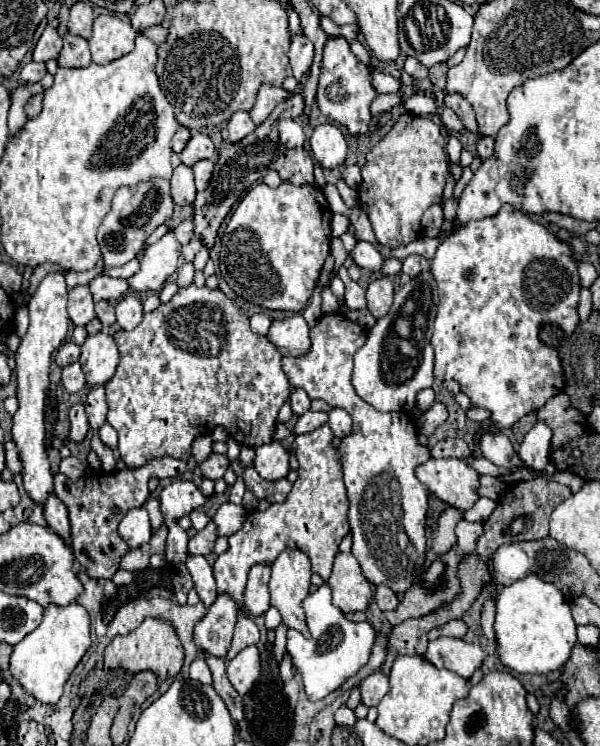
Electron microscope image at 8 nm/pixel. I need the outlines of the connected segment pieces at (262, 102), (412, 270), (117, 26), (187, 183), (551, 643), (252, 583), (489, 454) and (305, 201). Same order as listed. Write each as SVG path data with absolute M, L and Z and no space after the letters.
M263 84L261 88L259 88L259 94L257 94L257 102L255 102L255 106L251 108L251 120L255 122L255 124L261 124L269 114L271 114L271 110L275 108L275 104L281 104L283 100L287 100L287 98L291 98L293 96L293 92L287 92L285 88L281 88L281 86L271 86L271 84Z
M407 256L405 260L403 260L403 274L407 274L407 276L411 276L411 278L415 278L421 270L427 270L429 268L429 260L427 258L423 258L423 256Z
M101 14L93 22L93 36L89 40L95 64L107 64L133 50L137 32L117 14Z
M179 164L173 170L173 178L171 178L171 198L173 198L173 202L177 206L189 206L195 200L193 172L185 164Z
M529 574L501 588L497 594L495 634L499 658L507 668L519 674L549 674L563 668L577 642L575 630L577 624L563 592L541 576Z
M253 566L249 572L247 588L245 588L245 608L251 616L263 616L269 610L269 582L271 568L269 566Z
M483 434L481 436L481 452L487 460L491 460L493 464L497 466L505 466L505 468L513 468L513 466L519 466L521 460L517 456L517 452L513 450L513 444L511 440L505 436L505 434Z
M283 180L281 186L269 188L267 184L257 184L235 208L231 220L227 222L225 234L221 238L221 274L225 282L245 300L269 308L269 310L289 310L301 312L313 296L321 266L329 254L331 244L331 210L325 194L315 184L295 186Z

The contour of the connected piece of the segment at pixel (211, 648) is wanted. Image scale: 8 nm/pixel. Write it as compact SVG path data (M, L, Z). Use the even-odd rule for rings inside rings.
M229 594L217 596L215 604L207 614L195 624L195 644L199 652L211 654L215 658L225 658L231 648L233 628L237 622L237 606Z

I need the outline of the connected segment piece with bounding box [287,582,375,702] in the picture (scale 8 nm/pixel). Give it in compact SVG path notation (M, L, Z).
M325 582L317 588L317 592L309 594L309 598L303 600L303 608L307 614L307 628L311 632L311 638L303 638L297 630L287 632L287 652L291 654L293 666L303 676L305 694L309 700L321 700L333 690L341 688L345 680L355 676L369 660L373 642L375 642L375 630L367 622L353 624L349 622L343 612L333 606L331 602L331 588Z

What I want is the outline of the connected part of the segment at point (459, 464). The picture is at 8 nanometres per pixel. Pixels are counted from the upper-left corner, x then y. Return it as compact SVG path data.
M441 458L427 460L417 468L417 478L443 502L465 512L475 506L479 496L479 474L465 460Z

